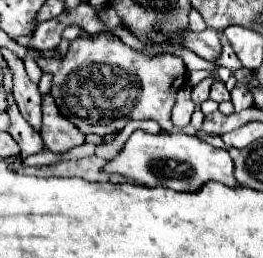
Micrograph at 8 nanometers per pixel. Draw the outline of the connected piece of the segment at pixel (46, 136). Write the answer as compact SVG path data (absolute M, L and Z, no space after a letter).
M45 94L43 96L43 120L41 120L41 138L45 142L45 146L55 152L55 154L63 154L69 148L83 144L85 136L79 132L79 128L75 128L55 106L53 96Z

